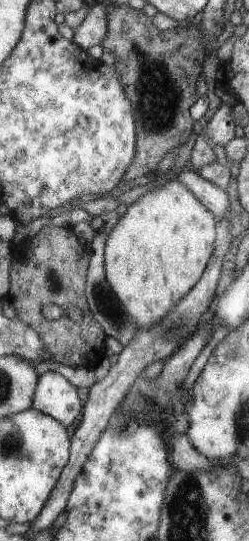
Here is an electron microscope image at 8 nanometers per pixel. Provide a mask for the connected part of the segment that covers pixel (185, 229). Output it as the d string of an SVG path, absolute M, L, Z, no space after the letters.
M173 177L163 186L155 186L141 194L127 206L127 211L117 220L104 245L104 276L113 296L138 329L149 328L161 320L177 302L193 289L204 275L213 253L215 216L204 207L195 195Z

